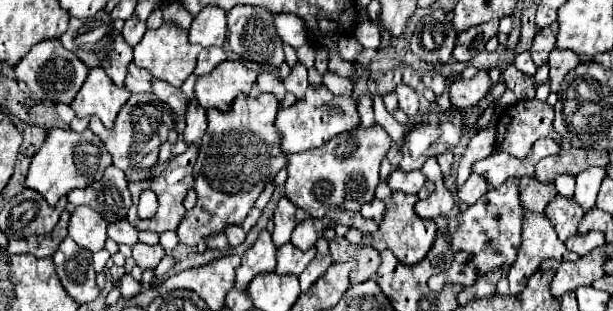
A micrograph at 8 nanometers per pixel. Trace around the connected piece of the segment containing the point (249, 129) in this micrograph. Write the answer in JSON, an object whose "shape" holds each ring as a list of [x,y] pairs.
{"shape":[[[241,94],[229,110],[207,110],[209,126],[201,140],[195,164],[197,204],[187,210],[177,228],[181,244],[197,246],[199,240],[209,238],[209,234],[221,232],[229,224],[241,224],[257,196],[275,174],[285,168],[287,160],[281,152],[281,138],[277,136],[277,128],[273,128],[277,110],[279,100],[273,94],[261,94],[257,98]]]}

